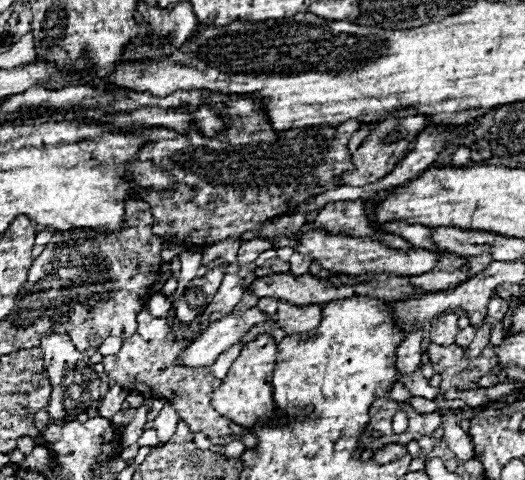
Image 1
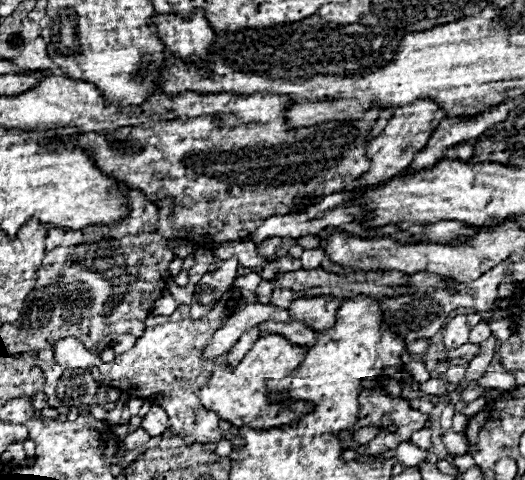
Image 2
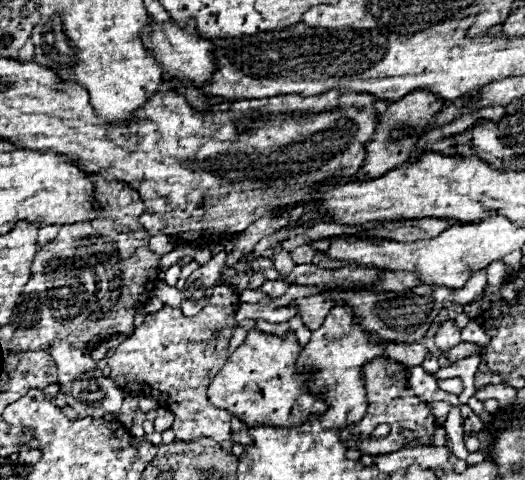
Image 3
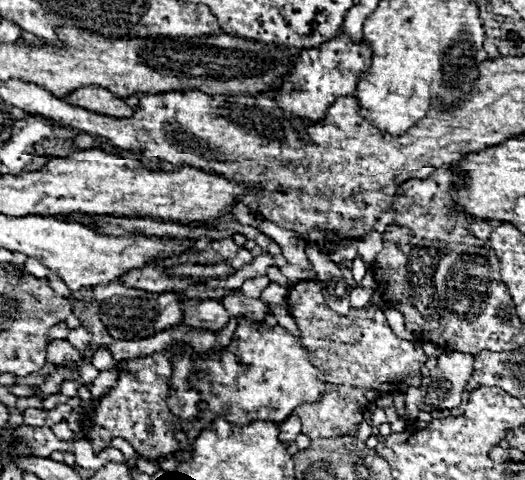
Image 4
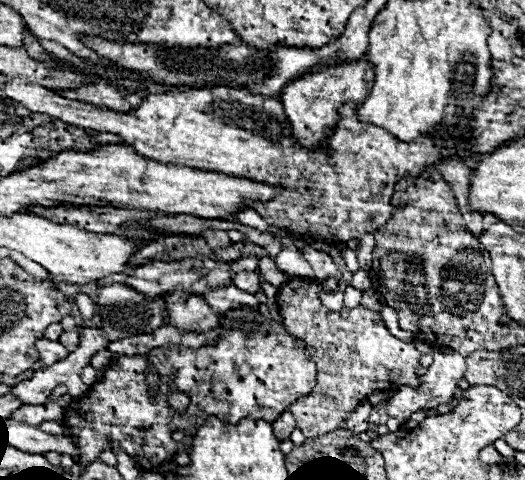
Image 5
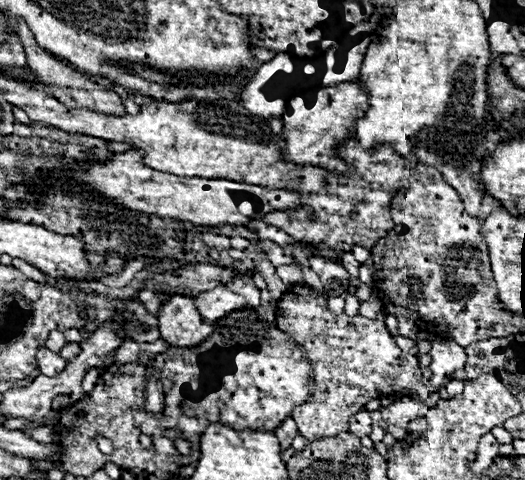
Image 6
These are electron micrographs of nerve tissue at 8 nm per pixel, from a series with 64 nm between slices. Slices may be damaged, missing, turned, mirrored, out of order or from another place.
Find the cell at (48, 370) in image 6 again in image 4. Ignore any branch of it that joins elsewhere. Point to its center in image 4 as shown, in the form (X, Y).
(59, 352)

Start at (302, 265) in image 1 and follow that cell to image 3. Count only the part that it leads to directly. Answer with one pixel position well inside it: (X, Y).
(303, 254)

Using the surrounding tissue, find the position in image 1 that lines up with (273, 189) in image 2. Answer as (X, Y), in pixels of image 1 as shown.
(263, 189)

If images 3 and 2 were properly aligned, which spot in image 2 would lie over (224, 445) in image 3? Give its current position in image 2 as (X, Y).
(214, 445)

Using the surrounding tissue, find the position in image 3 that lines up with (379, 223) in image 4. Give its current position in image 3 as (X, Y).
(152, 223)

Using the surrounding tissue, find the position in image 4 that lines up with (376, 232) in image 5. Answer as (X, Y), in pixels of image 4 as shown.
(383, 232)

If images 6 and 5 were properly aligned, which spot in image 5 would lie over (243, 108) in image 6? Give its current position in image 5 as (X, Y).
(242, 98)

